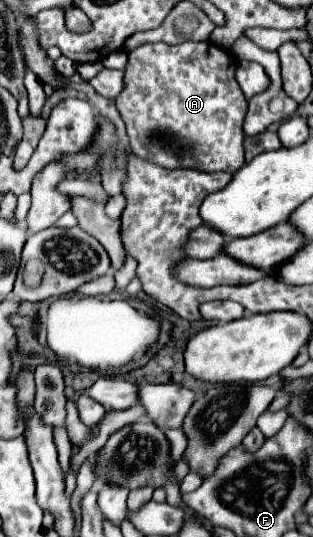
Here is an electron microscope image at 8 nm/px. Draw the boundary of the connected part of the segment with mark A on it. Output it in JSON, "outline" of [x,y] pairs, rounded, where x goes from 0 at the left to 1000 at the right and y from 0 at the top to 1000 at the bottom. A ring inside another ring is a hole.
{"outline":[[[674,76],[578,84],[470,80],[412,95],[399,166],[367,196],[406,233],[419,277],[514,311],[757,318],[776,304],[776,218],[789,184],[751,151],[751,106]],[[610,292],[629,307],[585,307]]]}

